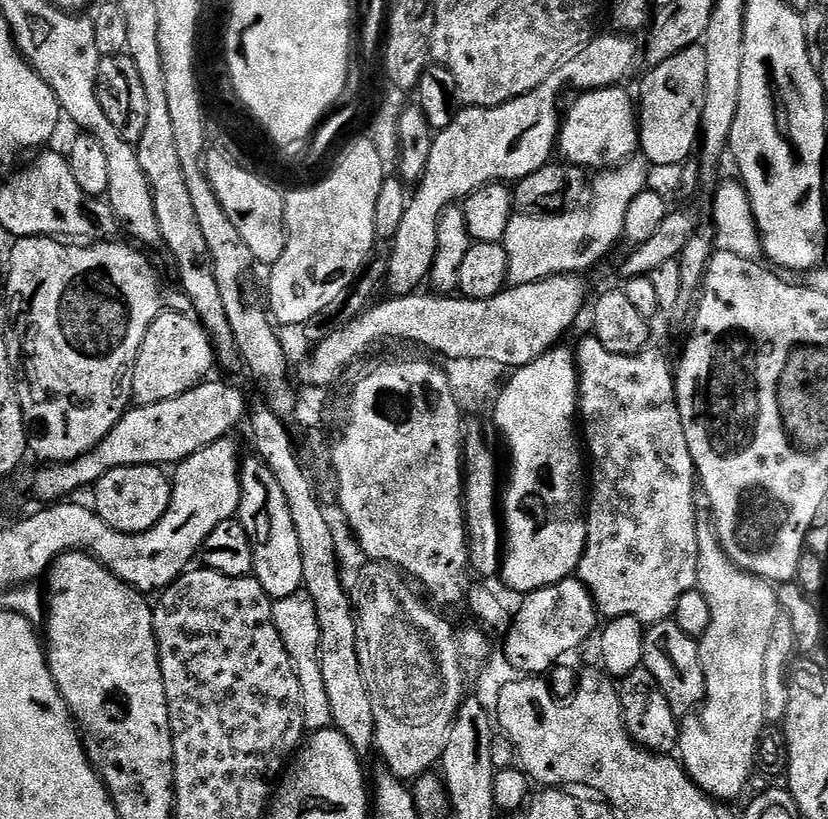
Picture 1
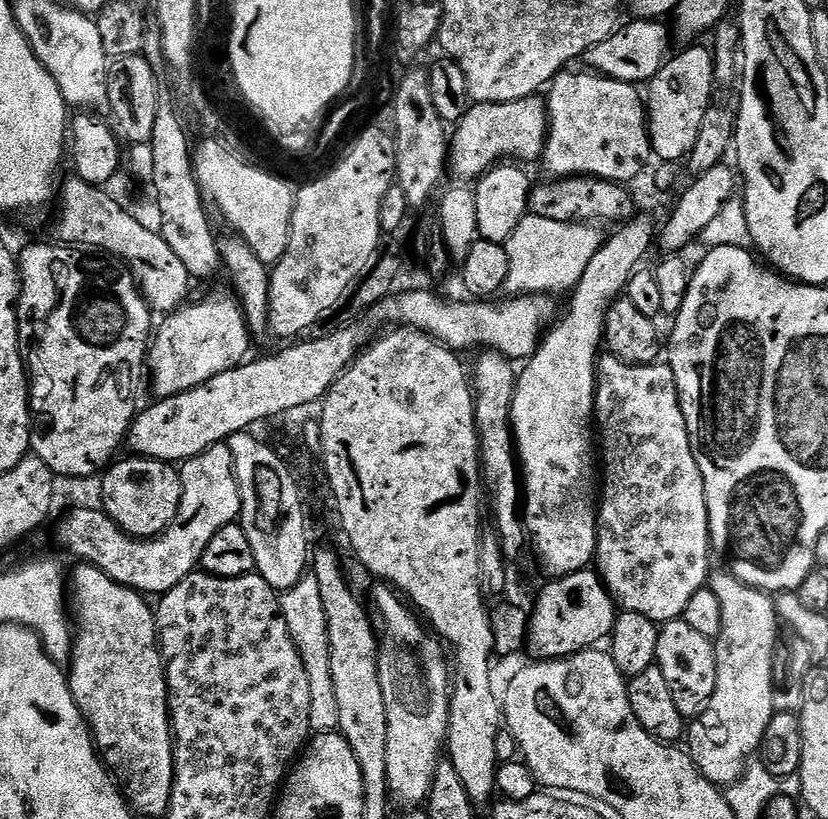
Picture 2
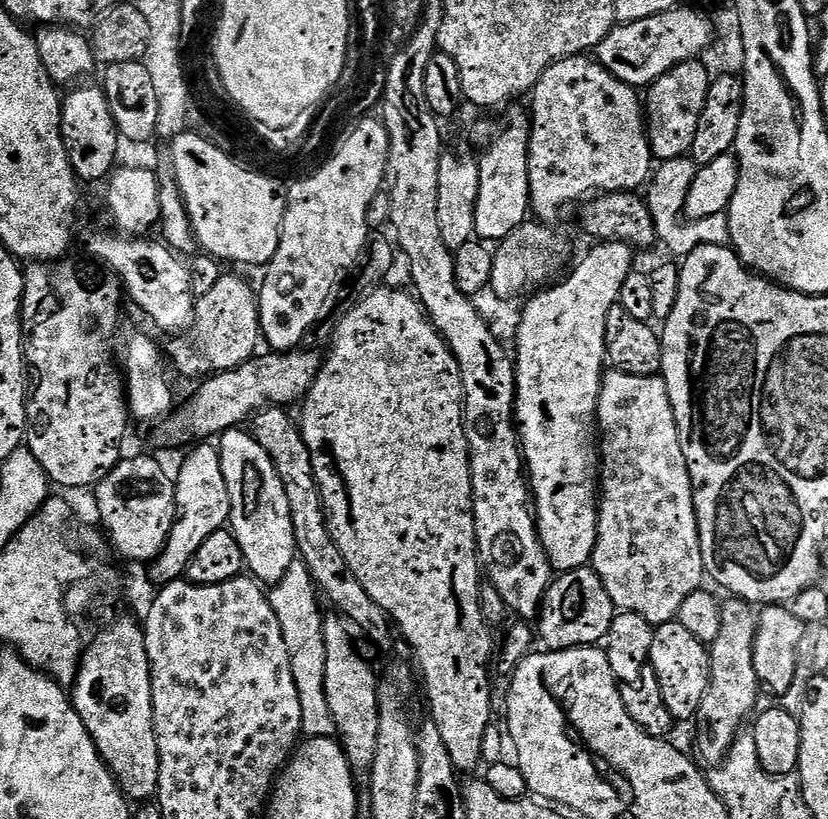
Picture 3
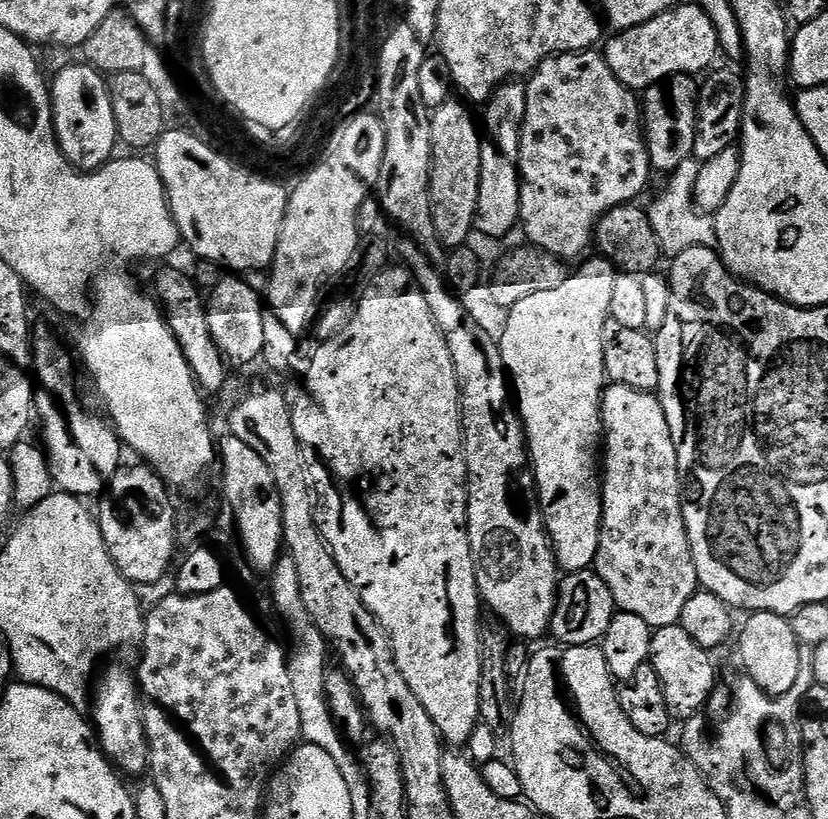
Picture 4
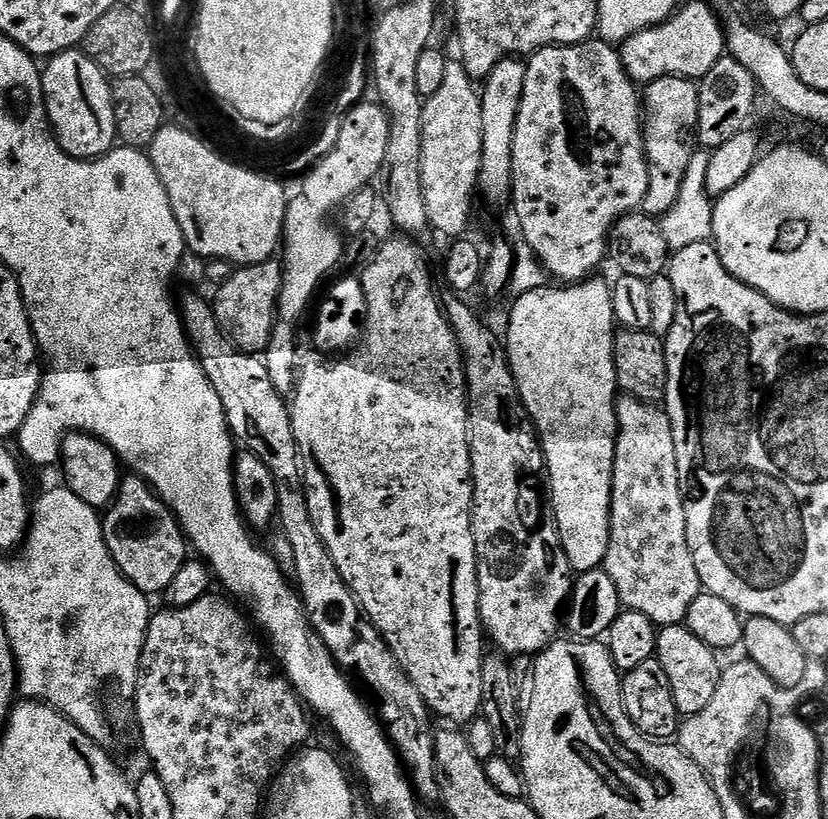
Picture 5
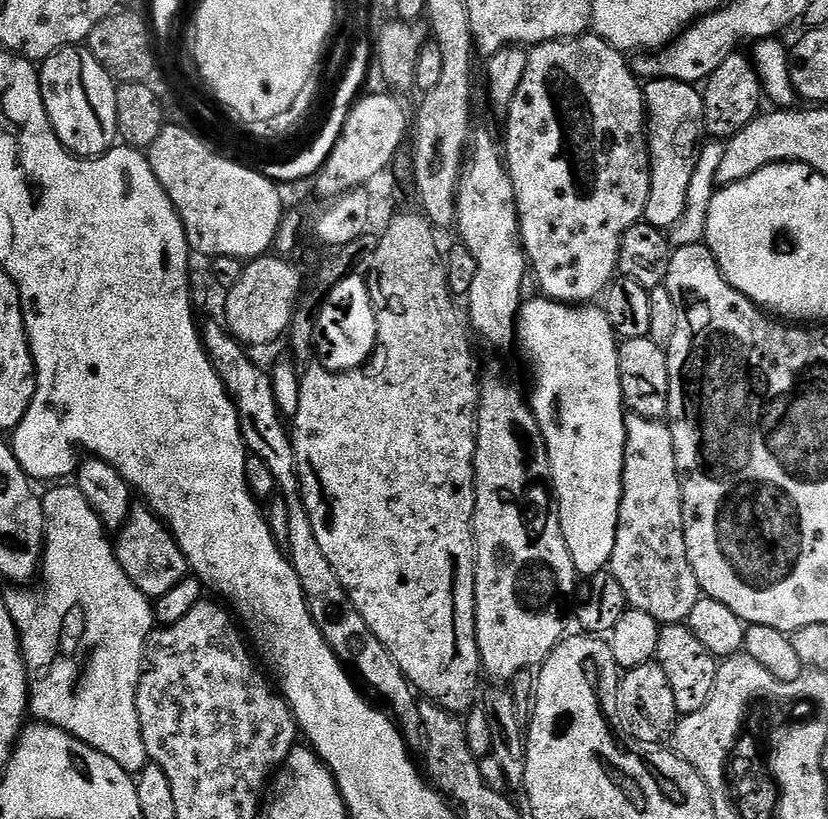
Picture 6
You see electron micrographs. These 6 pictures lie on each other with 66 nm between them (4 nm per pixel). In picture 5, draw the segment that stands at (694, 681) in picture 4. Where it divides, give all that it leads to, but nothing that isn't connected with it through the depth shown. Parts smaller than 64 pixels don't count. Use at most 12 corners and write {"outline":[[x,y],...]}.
{"outline":[[684,624],[657,631],[655,659],[681,717],[710,705],[719,655]]}

